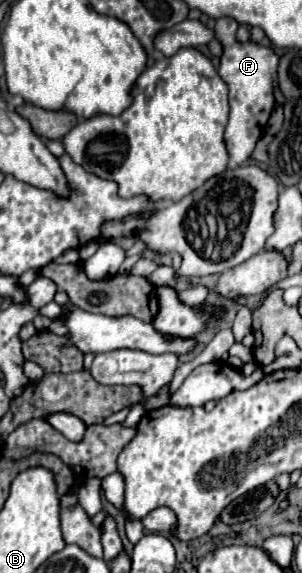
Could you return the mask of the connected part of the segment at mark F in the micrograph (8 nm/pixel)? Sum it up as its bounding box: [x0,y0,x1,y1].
[215,18,279,168]

